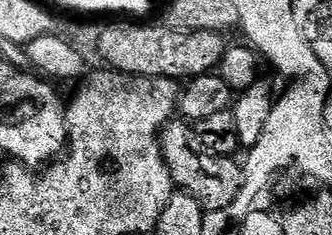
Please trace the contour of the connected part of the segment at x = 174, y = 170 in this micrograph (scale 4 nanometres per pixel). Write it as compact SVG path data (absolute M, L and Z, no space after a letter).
M168 121L163 127L161 141L163 143L163 164L166 173L171 175L171 181L182 193L193 196L203 205L204 211L210 212L229 208L233 200L241 192L245 181L245 170L235 163L234 157L225 154L212 154L205 144L201 144L201 136L186 121Z

